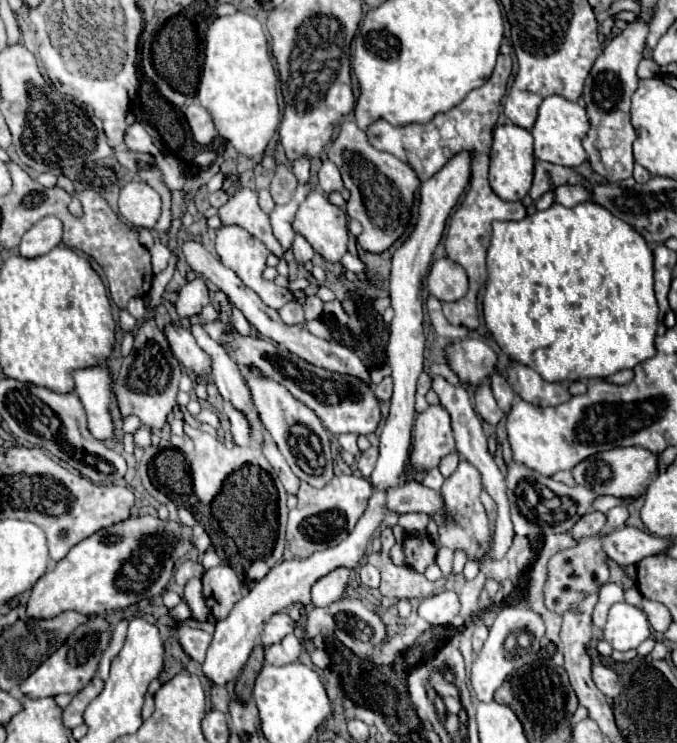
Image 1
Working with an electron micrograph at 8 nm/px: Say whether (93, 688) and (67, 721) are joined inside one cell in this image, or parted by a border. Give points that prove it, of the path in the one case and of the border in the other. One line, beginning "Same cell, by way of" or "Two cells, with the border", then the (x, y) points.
Same cell, by way of (77, 705)

